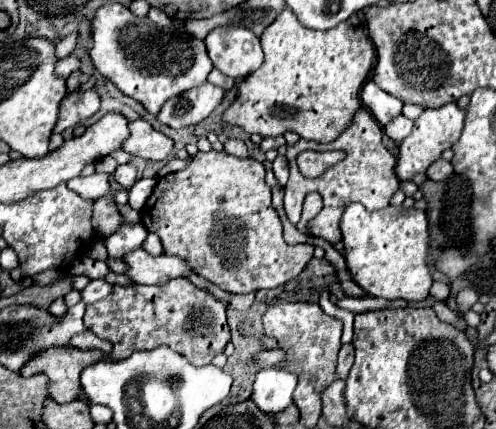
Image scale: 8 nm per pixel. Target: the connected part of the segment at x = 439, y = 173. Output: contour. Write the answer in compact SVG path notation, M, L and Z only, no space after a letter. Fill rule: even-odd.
M438 159L438 161L432 163L430 169L426 171L428 179L432 179L432 181L444 181L450 173L452 173L452 165L450 165L450 161L446 161L446 159Z

